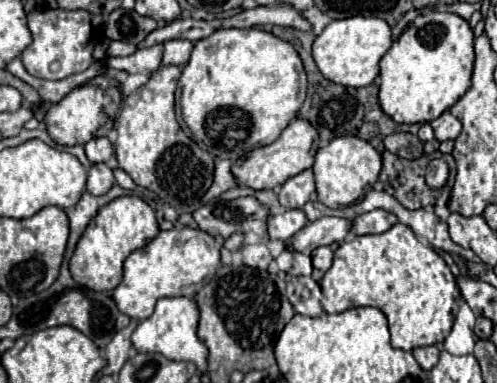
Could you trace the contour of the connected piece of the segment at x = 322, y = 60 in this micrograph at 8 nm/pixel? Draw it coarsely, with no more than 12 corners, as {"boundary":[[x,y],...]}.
{"boundary":[[376,16],[332,20],[314,40],[334,84],[368,86],[392,46]]}

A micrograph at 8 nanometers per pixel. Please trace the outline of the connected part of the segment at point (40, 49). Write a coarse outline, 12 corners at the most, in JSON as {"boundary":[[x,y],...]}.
{"boundary":[[36,8],[24,68],[44,80],[92,62],[92,14]]}

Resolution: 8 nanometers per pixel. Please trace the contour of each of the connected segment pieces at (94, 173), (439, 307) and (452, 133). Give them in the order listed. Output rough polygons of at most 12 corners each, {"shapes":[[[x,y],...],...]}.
{"shapes":[[[92,164],[86,190],[94,196],[114,186],[108,164]],[[404,224],[350,236],[320,280],[338,314],[374,306],[390,344],[442,342],[460,288]],[[448,110],[430,126],[440,142],[456,140],[460,120]]]}

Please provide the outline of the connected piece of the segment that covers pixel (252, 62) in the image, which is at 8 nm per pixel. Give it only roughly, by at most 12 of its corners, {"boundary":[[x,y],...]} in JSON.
{"boundary":[[222,28],[194,44],[176,119],[218,158],[272,144],[306,72],[290,42]]}

